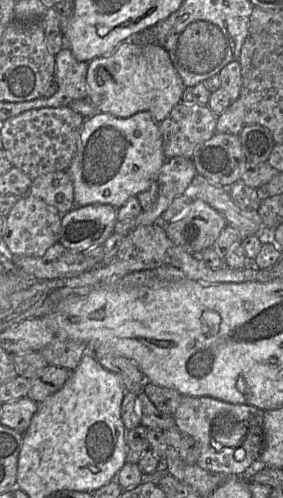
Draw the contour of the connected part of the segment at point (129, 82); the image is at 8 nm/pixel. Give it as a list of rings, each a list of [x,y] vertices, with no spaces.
[[[124,41],[108,55],[91,60],[86,74],[87,98],[97,112],[127,118],[138,112],[149,112],[157,123],[162,122],[182,100],[185,86],[166,50],[157,44]]]

